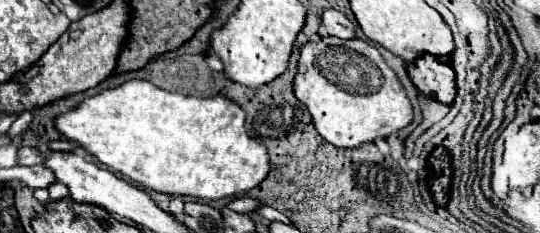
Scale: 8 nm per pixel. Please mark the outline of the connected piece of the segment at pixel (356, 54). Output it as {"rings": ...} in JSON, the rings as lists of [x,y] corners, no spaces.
{"rings":[[[323,36],[317,42],[305,42],[299,48],[299,62],[293,78],[293,94],[309,110],[317,132],[337,148],[353,148],[365,142],[373,142],[375,138],[385,138],[405,128],[413,118],[411,102],[395,72],[385,64],[383,56],[373,44],[357,38],[343,40],[337,36]]]}

